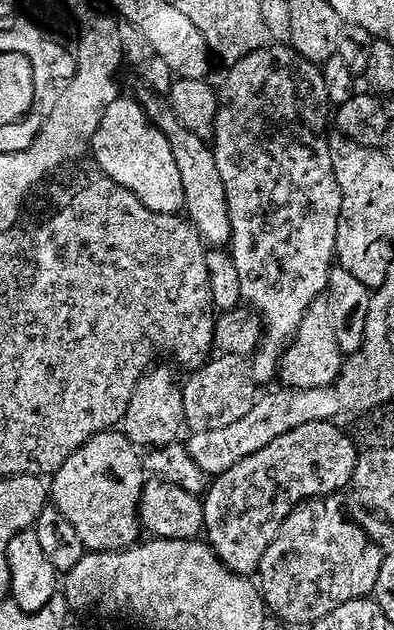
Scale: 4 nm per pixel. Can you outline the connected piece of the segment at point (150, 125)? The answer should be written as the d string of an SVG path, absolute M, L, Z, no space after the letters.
M118 97L108 107L90 144L90 155L96 158L107 178L118 181L130 193L139 197L140 203L158 213L176 213L183 208L182 177L174 165L174 153L160 128L150 118L147 110L132 99Z

